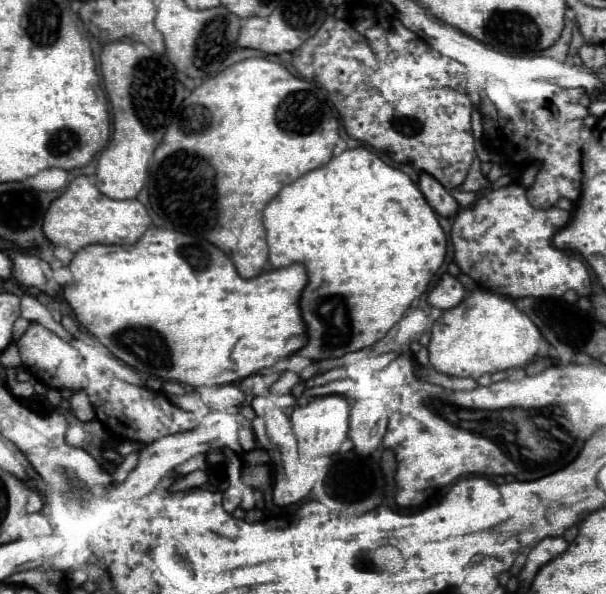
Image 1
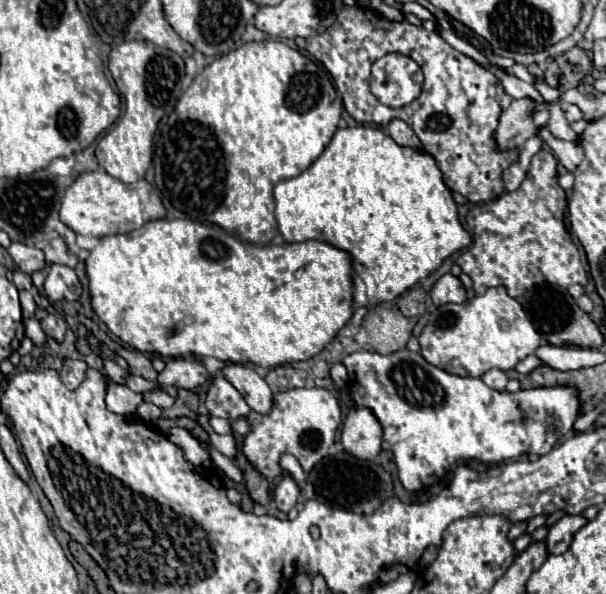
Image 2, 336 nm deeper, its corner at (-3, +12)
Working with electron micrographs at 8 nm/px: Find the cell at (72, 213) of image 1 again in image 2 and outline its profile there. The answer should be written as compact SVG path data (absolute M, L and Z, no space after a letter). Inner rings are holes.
M102 168L80 174L74 180L74 184L66 190L62 198L62 208L60 208L60 220L76 234L82 234L88 238L102 238L118 232L130 232L134 228L140 228L148 220L164 218L164 214L166 210L159 192L146 180L136 184L124 184L120 180L114 180Z

